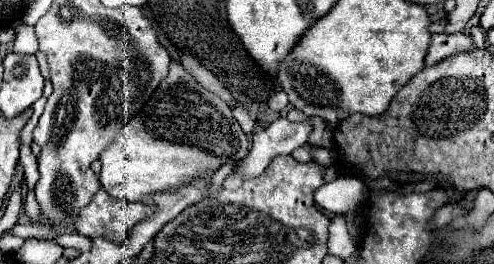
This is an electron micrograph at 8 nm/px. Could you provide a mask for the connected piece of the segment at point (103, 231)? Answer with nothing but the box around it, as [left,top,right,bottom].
[75,188,155,244]

